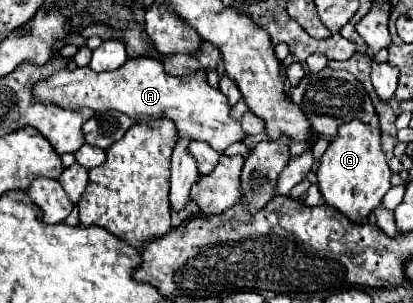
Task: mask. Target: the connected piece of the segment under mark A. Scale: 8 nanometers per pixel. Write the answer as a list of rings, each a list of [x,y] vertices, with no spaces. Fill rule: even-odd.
[[[135,58],[127,60],[121,68],[113,72],[93,72],[87,68],[77,70],[59,70],[45,82],[37,82],[33,94],[41,102],[59,104],[65,108],[87,106],[93,110],[117,110],[127,114],[133,120],[157,120],[169,118],[177,124],[179,136],[185,140],[203,140],[213,146],[219,154],[225,152],[233,142],[243,142],[249,134],[243,132],[239,120],[231,116],[231,106],[227,96],[209,86],[207,76],[197,70],[189,76],[169,76],[165,74],[161,62],[157,58]]]

